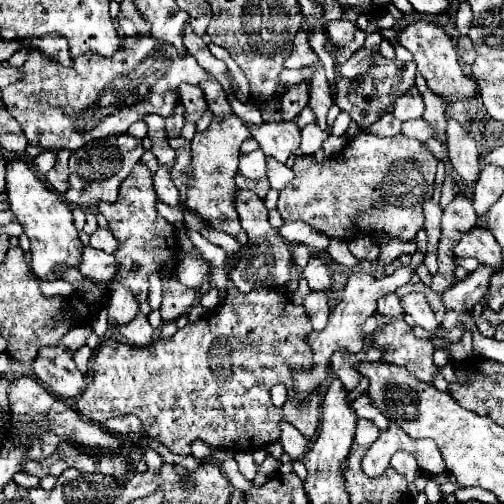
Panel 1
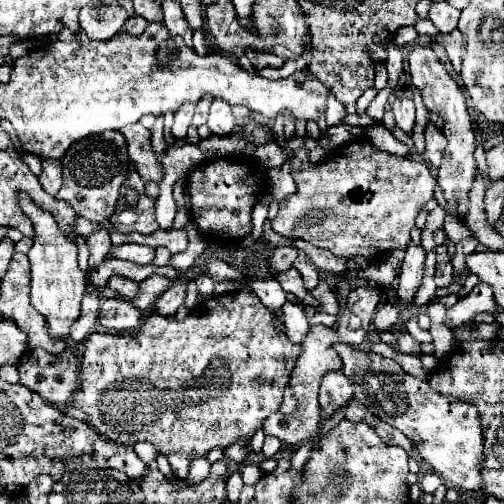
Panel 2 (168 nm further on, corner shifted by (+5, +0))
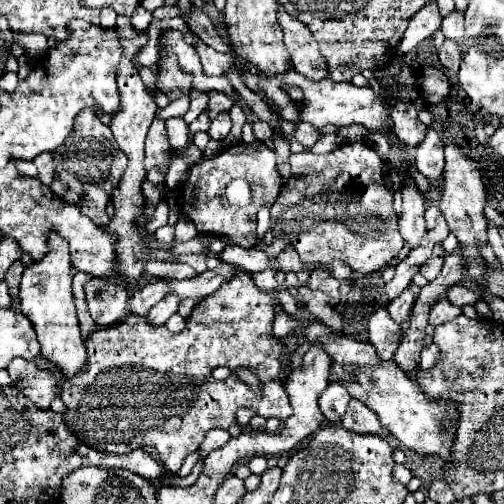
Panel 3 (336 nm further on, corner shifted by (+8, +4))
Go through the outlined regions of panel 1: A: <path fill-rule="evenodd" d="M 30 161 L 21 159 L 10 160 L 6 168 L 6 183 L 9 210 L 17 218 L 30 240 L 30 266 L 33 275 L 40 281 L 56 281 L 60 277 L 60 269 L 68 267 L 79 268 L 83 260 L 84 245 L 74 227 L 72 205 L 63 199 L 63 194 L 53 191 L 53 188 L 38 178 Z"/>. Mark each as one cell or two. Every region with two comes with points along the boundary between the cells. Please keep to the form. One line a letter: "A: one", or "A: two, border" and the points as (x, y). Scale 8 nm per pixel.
A: one

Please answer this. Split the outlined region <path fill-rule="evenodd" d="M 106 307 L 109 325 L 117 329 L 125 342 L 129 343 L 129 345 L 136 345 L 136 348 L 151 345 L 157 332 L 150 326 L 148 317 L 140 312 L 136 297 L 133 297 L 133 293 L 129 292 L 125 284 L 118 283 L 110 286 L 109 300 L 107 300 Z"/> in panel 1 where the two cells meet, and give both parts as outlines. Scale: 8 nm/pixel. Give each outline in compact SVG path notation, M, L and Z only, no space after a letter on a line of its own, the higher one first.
M123 283L110 286L109 300L106 304L110 326L117 328L132 321L133 317L140 312L139 303L133 293Z
M137 313L132 321L128 321L125 325L117 326L123 340L129 345L136 345L136 348L143 348L151 345L157 332L150 326L149 319L144 313Z

